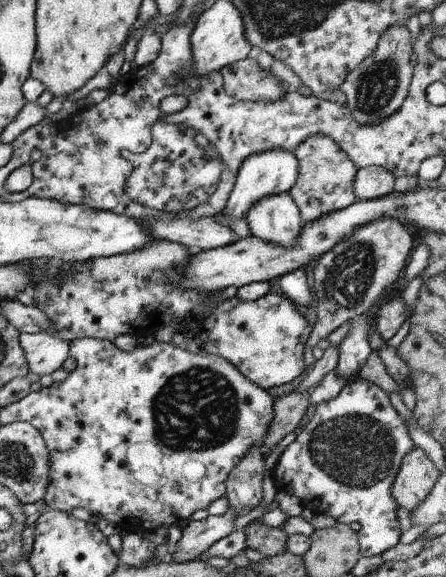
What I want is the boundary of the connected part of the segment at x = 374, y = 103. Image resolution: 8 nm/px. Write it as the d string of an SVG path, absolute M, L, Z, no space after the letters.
M392 24L380 34L375 50L347 73L340 91L345 95L350 117L359 125L375 125L402 105L412 77L412 66L409 64L411 51L411 36L405 25Z

